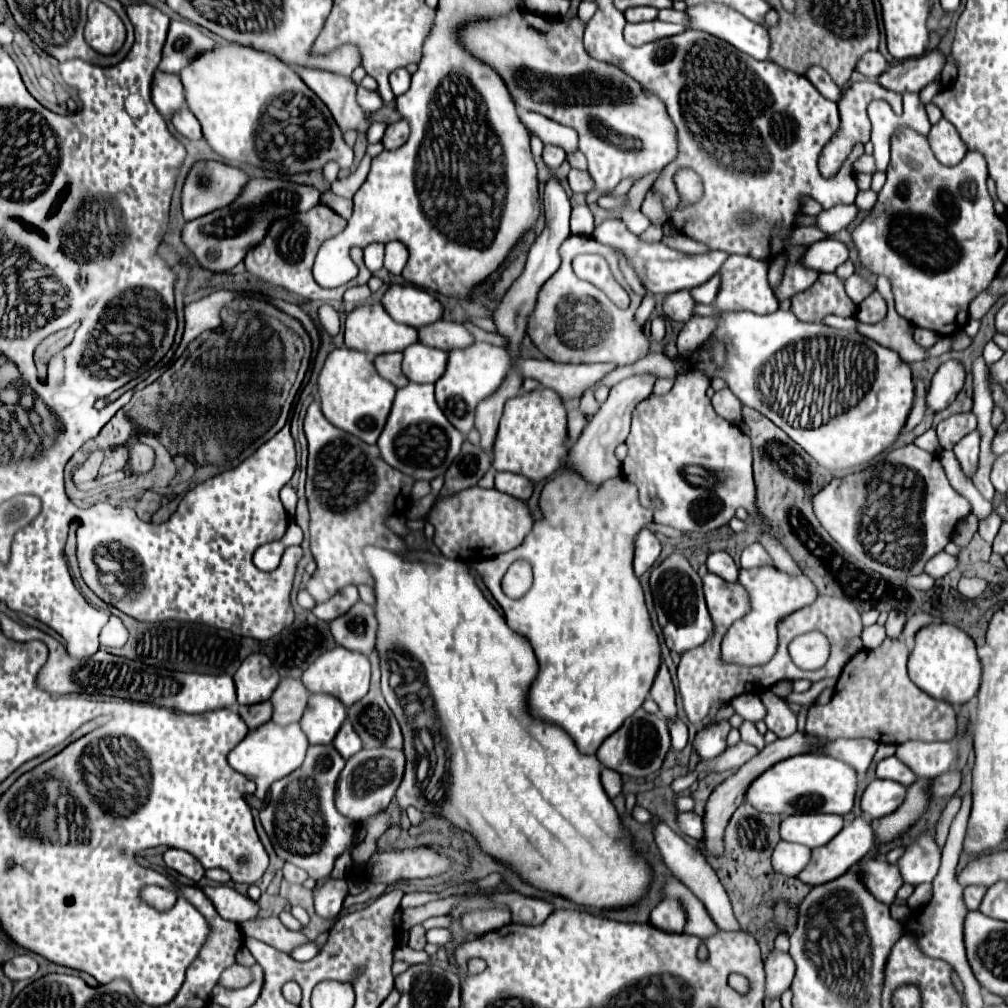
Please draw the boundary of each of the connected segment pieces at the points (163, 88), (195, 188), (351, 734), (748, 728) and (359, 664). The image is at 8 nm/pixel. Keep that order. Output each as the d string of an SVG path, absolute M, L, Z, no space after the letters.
M157 71L151 85L151 97L165 121L171 121L171 115L185 107L185 89L179 75Z
M199 161L193 165L185 187L183 187L183 217L187 221L193 221L197 217L203 217L205 213L211 213L219 207L229 205L239 191L243 189L243 185L247 183L247 175L243 171L239 171L237 167L225 167L225 163L219 161Z
M349 721L343 723L339 735L333 739L333 747L341 753L343 759L349 759L349 757L355 755L357 751L361 751L361 739L359 735L353 731L353 727L351 727Z
M743 721L743 725L739 727L739 731L741 731L741 739L743 739L745 743L755 745L757 749L763 749L763 747L765 747L763 735L759 735L759 731L755 729L755 723L751 723L751 721Z
M333 647L319 655L303 673L301 681L311 693L329 693L343 701L345 707L351 707L357 703L357 699L363 699L369 691L369 679L371 679L371 663L365 655L357 651L349 651L345 647Z

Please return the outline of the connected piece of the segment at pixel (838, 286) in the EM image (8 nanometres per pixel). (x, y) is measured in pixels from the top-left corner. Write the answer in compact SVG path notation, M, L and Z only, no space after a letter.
M819 273L819 279L809 289L793 295L791 311L801 321L821 321L825 315L853 317L857 305L847 297L839 277Z

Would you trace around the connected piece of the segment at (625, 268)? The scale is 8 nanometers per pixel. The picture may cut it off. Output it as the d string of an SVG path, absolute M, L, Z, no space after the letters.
M621 259L621 271L623 271L623 275L625 275L625 279L629 281L629 285L631 285L631 289L637 293L637 295L641 295L641 297L645 297L647 295L647 291L645 291L645 287L639 283L639 279L637 279L637 275L631 271L631 267L627 265L627 263L623 263L623 259Z

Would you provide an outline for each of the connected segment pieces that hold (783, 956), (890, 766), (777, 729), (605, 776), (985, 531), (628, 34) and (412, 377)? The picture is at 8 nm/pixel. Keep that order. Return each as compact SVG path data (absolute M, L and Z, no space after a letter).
M773 951L765 961L765 975L767 975L765 997L767 999L781 997L791 987L795 975L795 963L789 957L789 953Z
M893 755L877 763L877 779L891 779L909 787L913 781L917 781L917 775Z
M773 691L759 693L759 699L767 709L767 715L763 721L769 731L773 731L777 737L789 737L797 731L797 715L795 711L789 709L785 699L777 697Z
M603 769L601 771L601 783L603 783L603 789L607 791L607 795L613 799L621 793L621 775L617 771L611 771L611 769Z
M997 515L987 517L987 519L979 521L979 535L991 545L993 539L995 539L995 535L997 535L997 531L999 531L999 525L1001 525L1001 519Z
M645 21L645 23L627 23L625 25L625 41L631 45L643 45L649 41L657 41L661 37L673 37L685 31L683 25L665 23L665 21Z
M419 341L409 345L403 355L403 373L413 383L435 383L447 369L449 353Z

